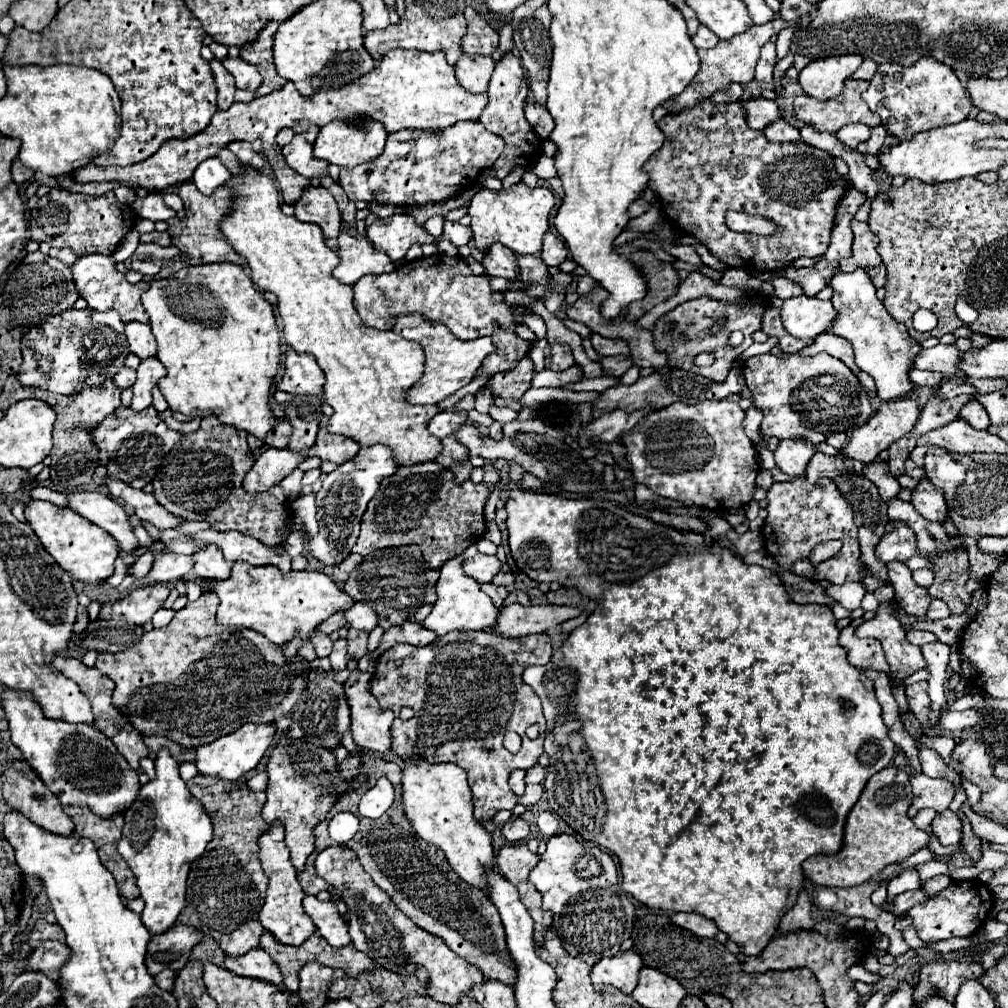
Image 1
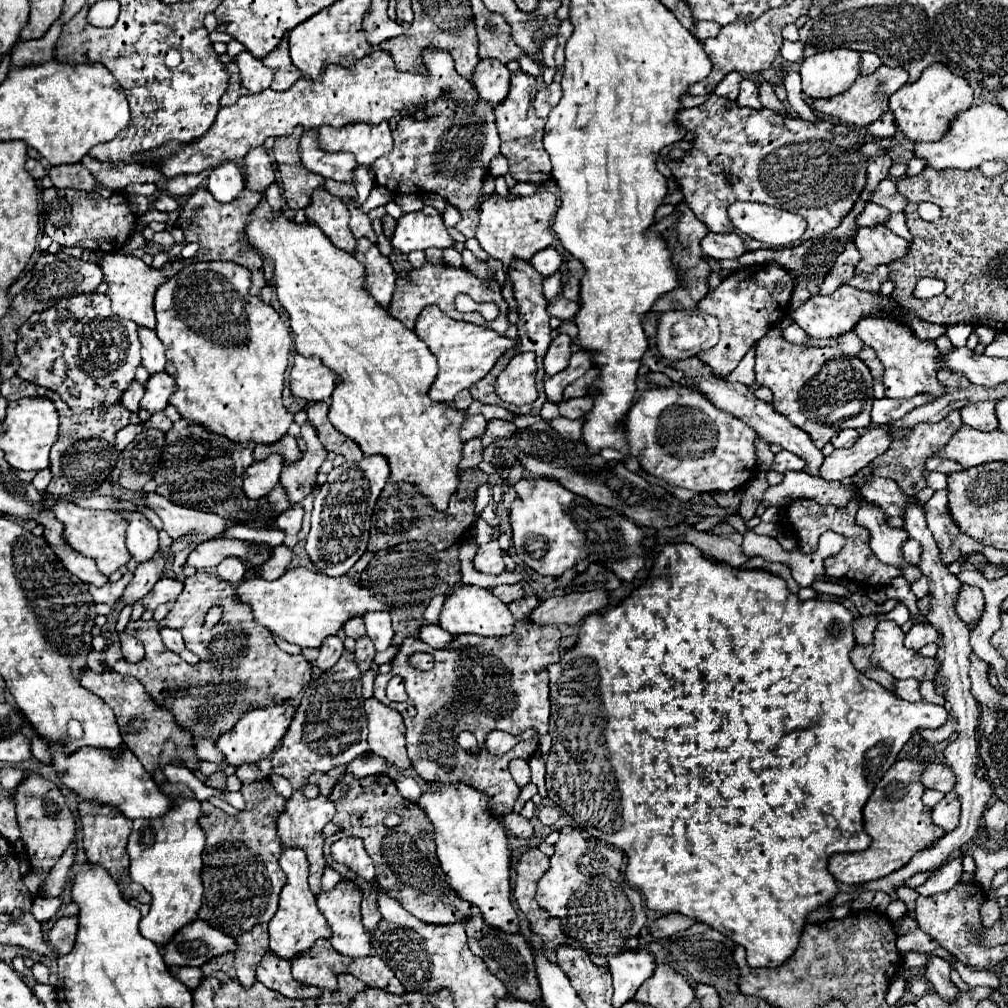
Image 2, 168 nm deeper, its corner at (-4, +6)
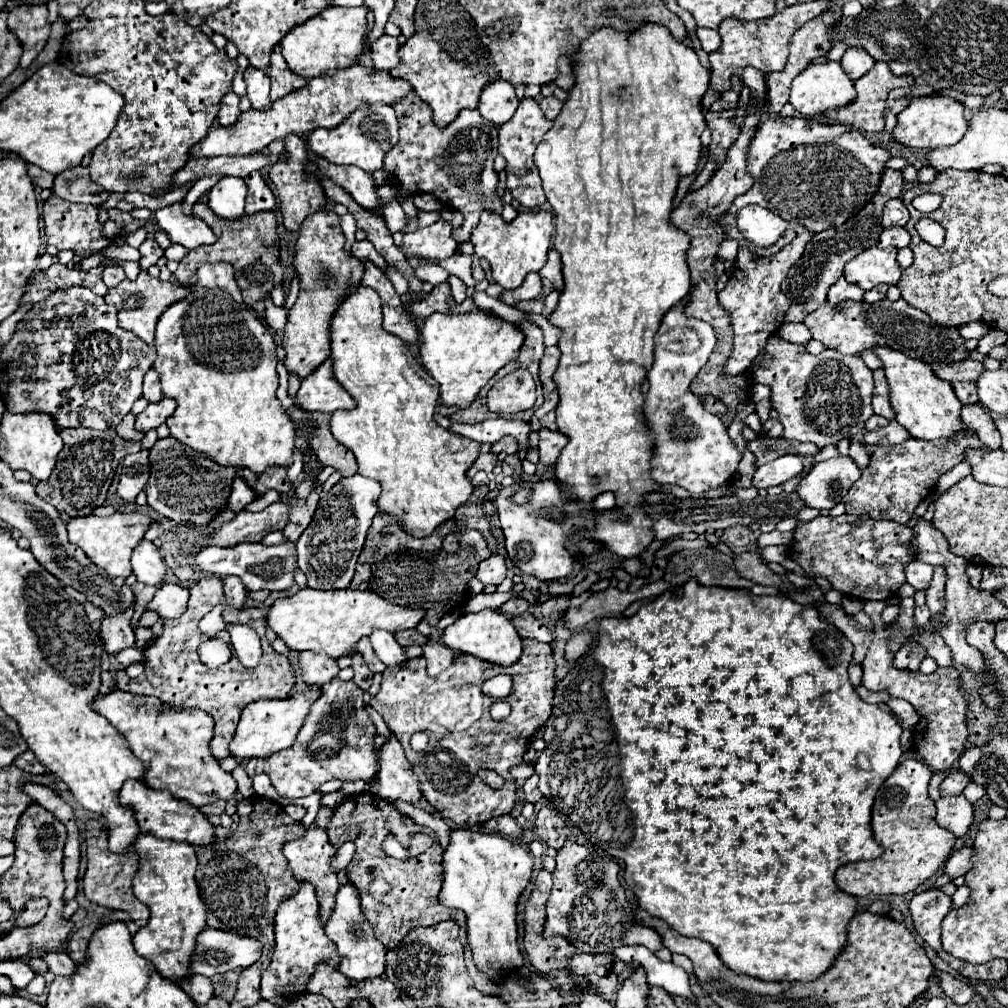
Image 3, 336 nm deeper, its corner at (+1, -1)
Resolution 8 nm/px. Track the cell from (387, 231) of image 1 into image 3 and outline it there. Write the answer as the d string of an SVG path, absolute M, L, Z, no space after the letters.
M436 222L432 226L420 228L416 232L404 234L404 248L402 252L406 256L416 258L450 258L458 252L458 242L452 238L454 226L450 222Z

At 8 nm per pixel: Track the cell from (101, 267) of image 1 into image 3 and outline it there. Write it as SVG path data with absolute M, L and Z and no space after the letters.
M140 272L136 280L126 278L116 288L110 288L106 294L106 304L114 304L118 308L118 320L122 328L134 332L144 342L154 344L154 330L162 312L168 308L168 304L184 300L188 294L190 294L190 288L184 284L162 282L158 278L152 278L148 272Z

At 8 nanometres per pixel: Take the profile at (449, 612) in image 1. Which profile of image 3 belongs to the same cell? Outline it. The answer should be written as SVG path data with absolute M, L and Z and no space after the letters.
M490 608L476 612L476 614L460 616L456 620L456 624L452 624L444 630L442 644L446 644L448 648L452 648L460 654L472 654L476 658L482 658L482 660L498 664L498 666L516 664L522 656L522 638L518 636L516 628L512 626L512 622L504 614L490 610Z

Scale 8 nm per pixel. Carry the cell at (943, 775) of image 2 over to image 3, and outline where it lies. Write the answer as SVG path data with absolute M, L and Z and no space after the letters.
M954 772L950 774L942 784L940 784L940 794L942 796L952 796L952 794L962 794L962 790L970 784L970 776L966 776L964 772Z

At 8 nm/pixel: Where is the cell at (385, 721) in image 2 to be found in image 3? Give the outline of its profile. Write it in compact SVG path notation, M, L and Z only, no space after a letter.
M392 736L384 744L380 754L382 754L380 756L382 764L378 774L370 782L370 792L388 802L396 802L396 800L404 800L408 804L420 802L422 792L418 788L418 778L404 756L400 742Z

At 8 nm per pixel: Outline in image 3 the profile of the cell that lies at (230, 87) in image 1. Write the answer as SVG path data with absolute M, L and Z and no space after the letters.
M230 92L230 94L226 94L226 96L224 96L222 106L220 106L220 112L218 112L220 126L224 126L224 128L226 128L226 126L234 124L234 120L238 120L238 116L240 116L238 104L240 104L240 98L238 98L234 92Z

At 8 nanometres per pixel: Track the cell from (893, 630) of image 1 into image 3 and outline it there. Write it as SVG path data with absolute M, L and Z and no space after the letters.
M866 601L866 614L874 622L876 638L862 662L864 678L862 686L866 686L872 692L888 692L890 696L908 700L914 710L920 714L920 722L914 726L914 746L916 752L926 760L926 764L932 770L948 770L952 764L962 756L966 748L966 700L962 696L962 690L958 686L958 672L952 668L938 668L934 674L922 674L922 672L910 672L910 670L896 670L892 666L892 654L888 650L888 634L884 628L884 622L880 618L880 612L886 607L885 601Z

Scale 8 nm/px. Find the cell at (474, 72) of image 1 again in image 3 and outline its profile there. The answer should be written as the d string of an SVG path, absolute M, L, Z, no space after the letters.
M496 80L482 90L478 110L486 120L496 126L502 126L514 116L518 104L520 100L516 98L514 86L506 84L506 80Z

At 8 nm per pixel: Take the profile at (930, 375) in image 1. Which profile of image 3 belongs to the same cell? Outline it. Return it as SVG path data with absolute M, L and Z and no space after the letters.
M954 382L952 388L954 388L954 392L962 404L976 404L978 402L974 382Z

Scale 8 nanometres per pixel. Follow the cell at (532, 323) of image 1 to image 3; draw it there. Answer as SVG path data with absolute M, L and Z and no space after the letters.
M530 210L520 212L512 222L504 222L496 212L482 212L478 226L472 230L470 242L474 244L474 254L478 258L486 258L492 268L492 278L502 288L518 288L526 274L540 272L540 268L548 260L548 250L554 232L554 216L546 210Z

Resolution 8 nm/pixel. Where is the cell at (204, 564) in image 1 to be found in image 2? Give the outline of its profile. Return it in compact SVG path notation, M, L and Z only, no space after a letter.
M225 557L217 567L215 567L215 575L231 585L237 585L239 581L243 581L245 577L245 565L239 563L237 557Z

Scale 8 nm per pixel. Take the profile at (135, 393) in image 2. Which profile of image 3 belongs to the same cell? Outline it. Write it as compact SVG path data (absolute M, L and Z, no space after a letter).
M132 412L124 416L124 420L122 420L122 424L116 428L116 432L118 432L122 438L130 440L130 442L140 442L142 436L144 436L144 434L140 434L140 432L134 430L134 414L132 414Z

